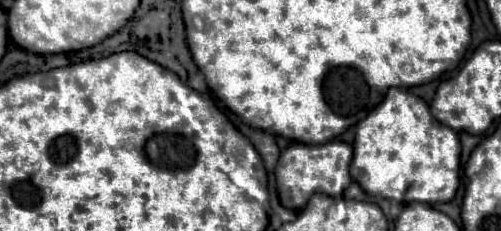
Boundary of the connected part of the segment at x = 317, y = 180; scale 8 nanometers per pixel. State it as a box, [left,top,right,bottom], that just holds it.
[275,141,353,211]

